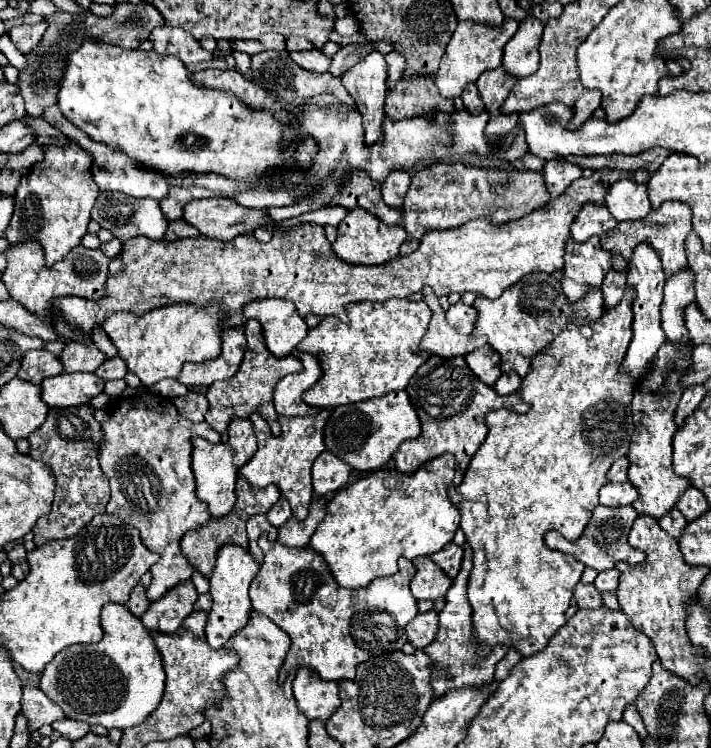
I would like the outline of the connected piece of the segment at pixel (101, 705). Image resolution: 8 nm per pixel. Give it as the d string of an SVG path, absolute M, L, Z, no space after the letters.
M105 604L101 610L103 640L65 648L41 674L41 690L63 708L65 718L101 724L107 730L139 726L161 702L165 670L151 634L123 604Z

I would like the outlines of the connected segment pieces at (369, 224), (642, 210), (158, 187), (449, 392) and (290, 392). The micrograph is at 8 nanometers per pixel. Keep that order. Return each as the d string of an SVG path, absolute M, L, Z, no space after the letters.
M363 208L349 210L349 214L339 222L339 234L333 242L333 254L347 264L385 264L399 256L399 246L405 240L405 232L401 226L387 226L379 218L371 216Z
M629 178L619 180L607 192L605 206L617 222L641 220L651 212L651 204L647 198L647 186L637 184L635 180L629 180Z
M57 106L45 108L45 110L43 110L43 118L45 118L49 124L53 124L61 134L69 136L69 140L77 142L77 144L93 158L91 176L93 176L93 182L97 184L97 188L99 188L101 192L125 192L125 194L129 194L129 196L133 196L133 198L153 198L153 200L157 200L157 202L161 202L161 200L167 198L169 190L167 190L167 182L165 182L165 180L155 180L155 174L143 170L141 166L139 166L139 168L133 166L135 160L127 158L127 154L117 152L115 148L107 148L105 144L95 144L85 132L81 132L79 128L75 128L75 124L71 124Z
M431 356L425 364L419 366L419 370L409 380L405 390L421 420L421 436L417 440L407 440L407 444L399 448L399 452L393 456L395 468L403 474L413 474L425 462L449 452L457 460L455 486L459 486L471 458L485 442L487 436L485 416L495 406L497 400L495 390L491 386L483 386L483 382L477 380L477 376L467 368L465 358L461 356L451 360Z
M301 360L303 370L299 376L285 376L277 382L275 392L273 392L273 404L279 416L307 416L307 414L317 414L317 408L307 406L301 400L301 394L319 380L321 368L317 360Z

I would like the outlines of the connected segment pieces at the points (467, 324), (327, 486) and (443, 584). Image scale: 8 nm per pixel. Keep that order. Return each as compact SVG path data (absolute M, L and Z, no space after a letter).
M457 302L447 310L447 322L459 334L471 334L475 318L477 318L477 310L473 306L463 304L463 302Z
M323 452L315 464L313 464L313 490L319 496L329 496L337 490L341 490L351 474L349 464L345 464L343 460L339 460L337 456L333 456L331 452Z
M419 556L413 560L417 574L411 580L411 592L417 600L435 600L439 596L445 596L445 592L451 586L451 580L441 572L441 568L429 558L429 556Z

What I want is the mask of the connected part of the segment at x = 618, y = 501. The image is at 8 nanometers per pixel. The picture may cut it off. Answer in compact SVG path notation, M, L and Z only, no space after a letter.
M631 482L623 484L605 484L599 492L599 504L601 506L629 506L637 498L637 488Z

